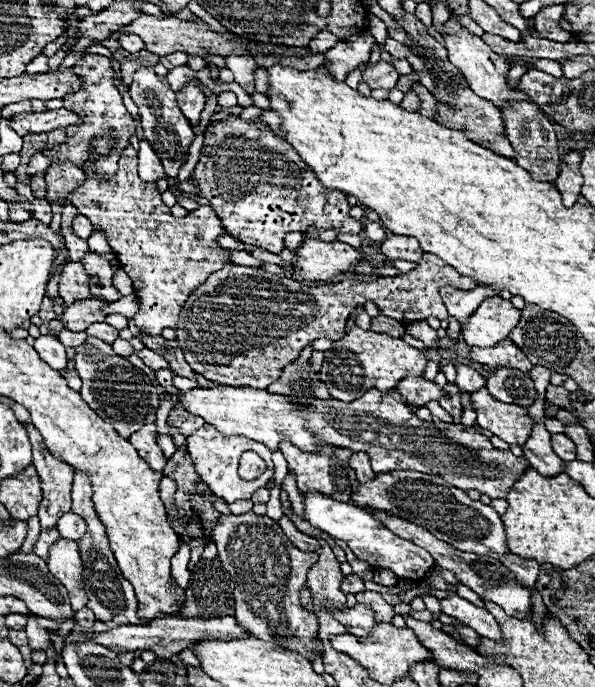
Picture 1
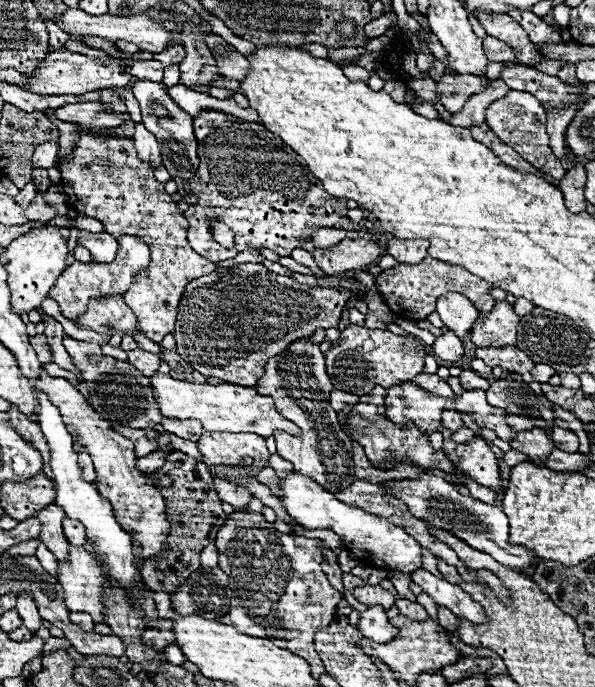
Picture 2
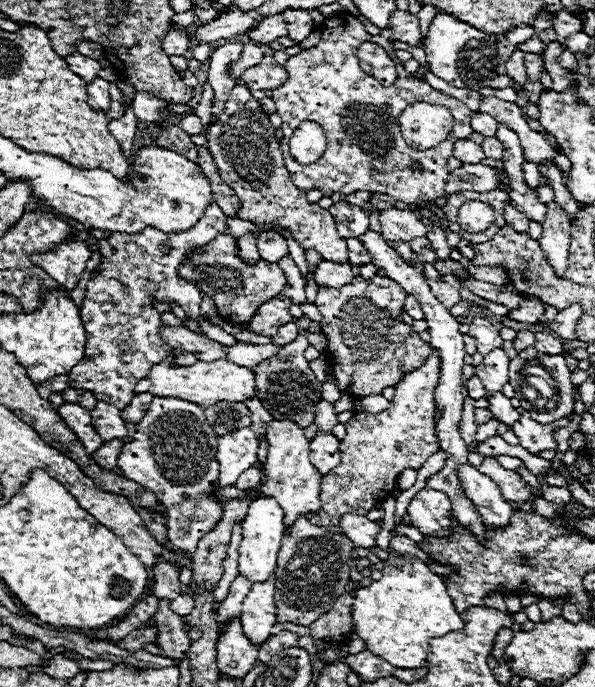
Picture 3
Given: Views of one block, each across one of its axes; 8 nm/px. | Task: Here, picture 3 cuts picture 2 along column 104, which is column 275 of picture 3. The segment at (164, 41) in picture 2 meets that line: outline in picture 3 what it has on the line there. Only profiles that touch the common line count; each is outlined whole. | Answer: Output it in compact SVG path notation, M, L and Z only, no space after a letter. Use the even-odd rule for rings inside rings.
M274 14L274 16L268 16L264 22L260 22L260 26L252 32L250 38L260 44L270 44L272 40L276 40L280 36L288 36L286 22L282 20L280 14Z

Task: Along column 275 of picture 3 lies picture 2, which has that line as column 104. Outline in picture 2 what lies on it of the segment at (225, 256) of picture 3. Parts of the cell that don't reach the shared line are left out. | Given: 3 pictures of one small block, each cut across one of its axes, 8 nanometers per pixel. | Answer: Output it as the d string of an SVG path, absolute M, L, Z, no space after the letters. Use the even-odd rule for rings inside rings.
M122 236L118 238L118 251L116 258L110 264L100 262L72 262L60 276L60 280L54 284L54 288L48 292L50 298L54 298L60 304L60 310L66 318L78 320L84 310L88 308L88 302L98 296L116 296L128 292L128 288L134 284L138 272L150 266L150 252L148 246L138 236Z

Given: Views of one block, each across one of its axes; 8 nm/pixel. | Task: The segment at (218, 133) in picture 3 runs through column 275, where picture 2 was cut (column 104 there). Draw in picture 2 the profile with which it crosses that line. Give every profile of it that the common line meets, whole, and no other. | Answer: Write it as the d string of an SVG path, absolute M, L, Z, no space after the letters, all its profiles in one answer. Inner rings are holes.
M80 132L72 156L60 162L60 172L64 192L74 198L70 200L70 206L76 212L98 218L106 232L116 238L122 234L134 234L144 238L144 242L150 246L150 272L144 270L136 284L122 298L134 310L140 332L144 332L152 342L160 342L166 334L174 332L178 302L188 280L214 272L220 266L264 260L256 248L246 248L236 258L224 260L224 264L208 262L196 254L186 240L188 220L184 212L178 210L178 202L164 192L164 184L154 178L152 168L138 160L132 138L94 136L90 132Z

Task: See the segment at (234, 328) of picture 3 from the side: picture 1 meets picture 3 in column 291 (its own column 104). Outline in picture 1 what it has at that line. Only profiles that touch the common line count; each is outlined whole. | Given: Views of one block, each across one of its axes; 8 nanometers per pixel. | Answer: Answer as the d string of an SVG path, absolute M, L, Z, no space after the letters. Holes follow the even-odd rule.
M88 298L88 300L78 300L76 304L70 304L64 314L62 314L62 322L68 330L72 332L82 332L86 330L90 324L94 322L104 322L104 314L102 314L102 306L106 306L106 300L96 300L96 298Z

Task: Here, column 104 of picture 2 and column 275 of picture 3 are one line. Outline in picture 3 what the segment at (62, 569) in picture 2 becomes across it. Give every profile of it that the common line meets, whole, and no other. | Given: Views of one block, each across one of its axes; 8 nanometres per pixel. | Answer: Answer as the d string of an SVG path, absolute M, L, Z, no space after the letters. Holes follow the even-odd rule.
M270 576L264 584L252 584L252 590L242 602L240 624L244 636L260 646L270 638L270 628L276 624L276 606L274 606L274 586L276 578Z

